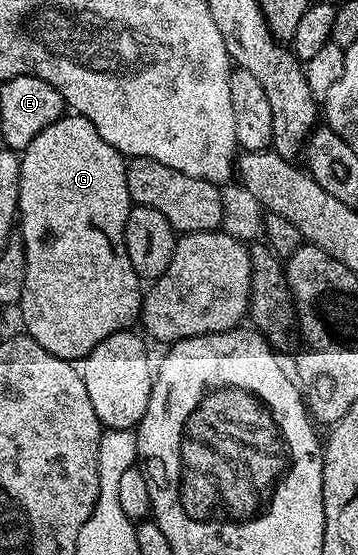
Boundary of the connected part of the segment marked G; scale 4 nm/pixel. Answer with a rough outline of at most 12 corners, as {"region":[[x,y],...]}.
{"region":[[78,115],[20,156],[26,336],[130,330],[127,161]]}

